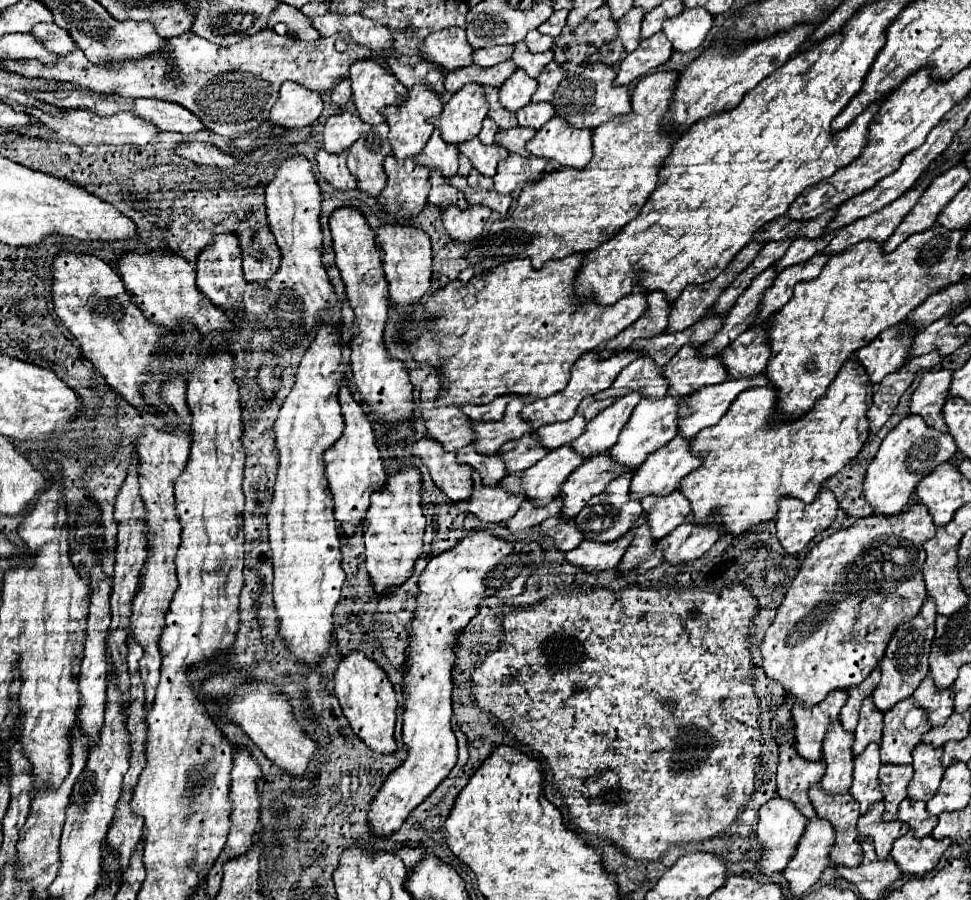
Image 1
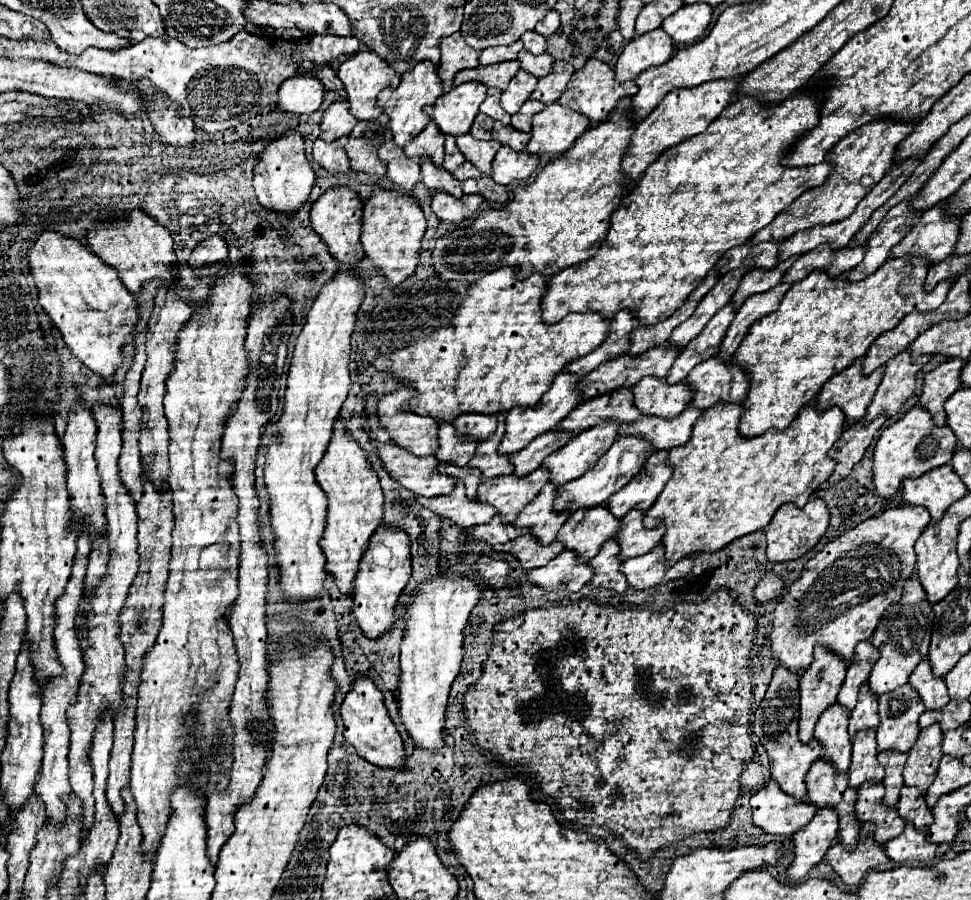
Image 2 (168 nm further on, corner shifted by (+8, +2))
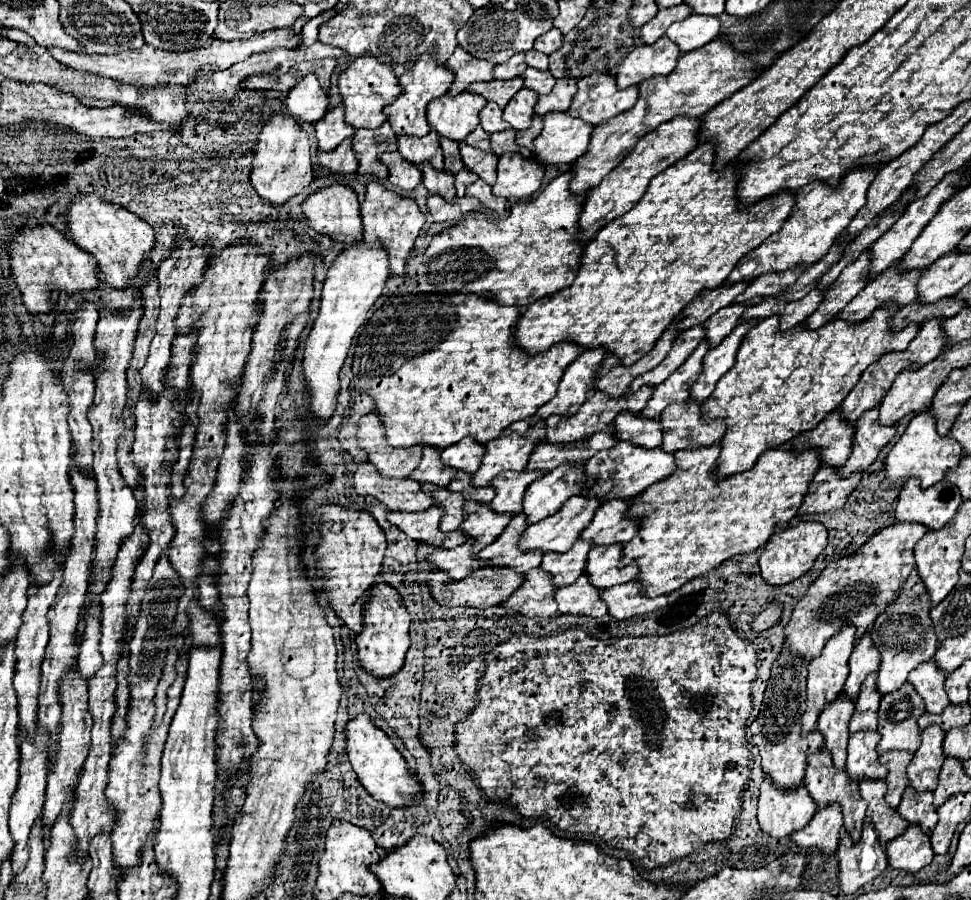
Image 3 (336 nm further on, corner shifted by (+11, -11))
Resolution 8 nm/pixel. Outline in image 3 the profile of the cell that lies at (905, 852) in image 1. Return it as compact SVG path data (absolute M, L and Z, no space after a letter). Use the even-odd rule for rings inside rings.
M910 824L906 832L886 844L886 856L892 868L918 872L932 862L930 836L918 824Z

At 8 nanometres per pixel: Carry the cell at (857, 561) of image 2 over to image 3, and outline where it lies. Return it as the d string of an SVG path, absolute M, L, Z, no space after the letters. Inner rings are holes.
M894 522L862 544L856 554L834 560L808 588L806 596L796 604L790 624L786 626L786 644L798 656L814 658L814 630L820 622L846 622L856 626L856 638L870 630L872 622L884 608L898 598L902 584L914 570L914 544L928 532L924 524Z

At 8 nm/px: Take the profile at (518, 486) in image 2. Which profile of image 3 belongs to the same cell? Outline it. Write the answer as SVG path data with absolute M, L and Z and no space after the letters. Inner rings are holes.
M464 504L464 522L460 524L462 532L474 540L474 554L480 552L484 546L492 544L502 528L510 522L510 516L498 516L496 512L490 512L488 504Z

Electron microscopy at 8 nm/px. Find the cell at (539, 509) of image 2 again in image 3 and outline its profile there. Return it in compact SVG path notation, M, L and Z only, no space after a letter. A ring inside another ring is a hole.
M518 514L510 520L504 532L488 544L484 550L476 554L478 560L484 560L490 568L512 568L518 574L528 572L530 568L538 568L542 562L542 552L520 552L518 540L526 530L524 514Z

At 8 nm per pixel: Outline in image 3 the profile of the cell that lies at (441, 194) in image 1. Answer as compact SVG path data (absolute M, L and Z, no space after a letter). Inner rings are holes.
M430 162L422 164L422 182L432 194L440 194L444 200L454 200L456 198L456 188L454 188L454 176L446 170L438 172L432 168Z

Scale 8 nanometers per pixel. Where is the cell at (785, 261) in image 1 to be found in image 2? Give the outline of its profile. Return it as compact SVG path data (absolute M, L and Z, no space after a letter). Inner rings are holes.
M777 265L773 269L753 269L747 271L739 283L739 289L733 295L733 303L739 309L741 303L753 295L753 293L761 293L767 291L769 287L775 287L777 283L781 283L783 277L783 265Z

